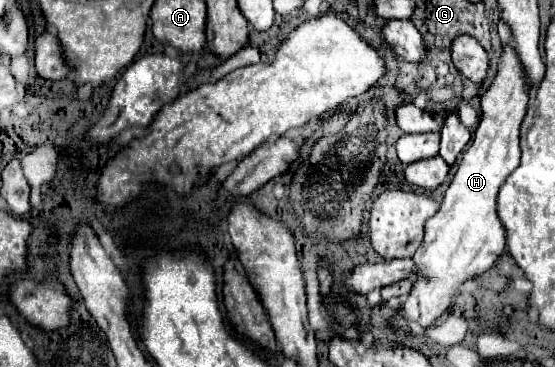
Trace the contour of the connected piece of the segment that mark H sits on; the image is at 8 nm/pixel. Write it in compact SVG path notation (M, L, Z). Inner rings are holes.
M507 44L507 46L503 46L497 76L495 76L493 84L489 86L489 90L481 96L483 114L481 114L481 122L475 132L475 140L469 146L469 150L463 154L463 160L457 166L457 172L445 192L445 200L443 200L439 212L427 220L423 244L419 246L419 250L413 256L415 264L419 266L419 280L415 280L413 292L405 300L403 310L391 320L393 330L411 332L409 326L415 326L415 324L423 326L423 328L431 326L445 310L451 308L459 286L463 282L467 282L469 278L475 278L477 274L483 274L487 268L491 268L493 262L497 260L497 256L505 250L505 228L503 228L499 214L497 214L497 194L499 194L499 188L505 182L505 178L519 166L519 158L521 158L519 126L523 122L529 96L531 96L531 86L525 78L525 68L523 68L515 48L511 44Z

